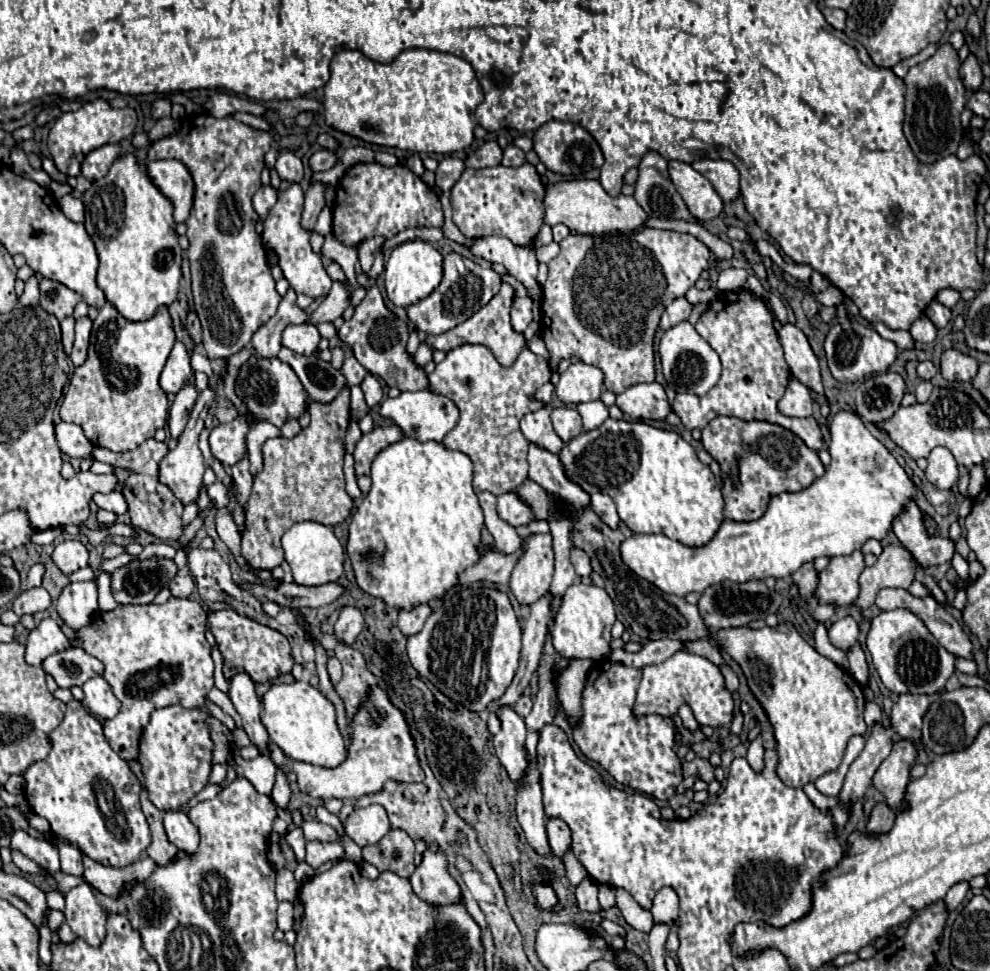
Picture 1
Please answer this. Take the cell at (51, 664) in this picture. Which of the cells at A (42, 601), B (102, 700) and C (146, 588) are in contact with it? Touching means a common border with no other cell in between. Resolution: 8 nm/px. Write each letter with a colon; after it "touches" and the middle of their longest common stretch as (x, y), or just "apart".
A: apart
B: touches (91, 677)
C: apart

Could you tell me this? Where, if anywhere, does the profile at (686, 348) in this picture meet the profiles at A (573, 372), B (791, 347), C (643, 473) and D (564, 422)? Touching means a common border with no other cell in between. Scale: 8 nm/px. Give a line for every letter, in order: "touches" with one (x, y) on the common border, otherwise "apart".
A: apart
B: apart
C: apart
D: apart

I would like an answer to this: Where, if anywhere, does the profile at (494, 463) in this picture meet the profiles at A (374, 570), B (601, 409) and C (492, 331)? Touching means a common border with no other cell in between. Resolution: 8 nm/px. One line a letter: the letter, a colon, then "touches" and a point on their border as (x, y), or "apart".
A: touches (469, 459)
B: apart
C: touches (489, 351)

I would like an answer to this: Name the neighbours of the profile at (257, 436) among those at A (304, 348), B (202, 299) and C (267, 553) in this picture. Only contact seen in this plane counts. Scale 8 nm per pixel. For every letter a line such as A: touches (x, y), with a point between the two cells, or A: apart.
A: apart
B: apart
C: touches (261, 453)

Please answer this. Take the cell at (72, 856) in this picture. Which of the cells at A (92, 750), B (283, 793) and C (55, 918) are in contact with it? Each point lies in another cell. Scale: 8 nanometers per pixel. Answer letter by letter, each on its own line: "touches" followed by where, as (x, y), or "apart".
A: touches (77, 848)
B: apart
C: apart

